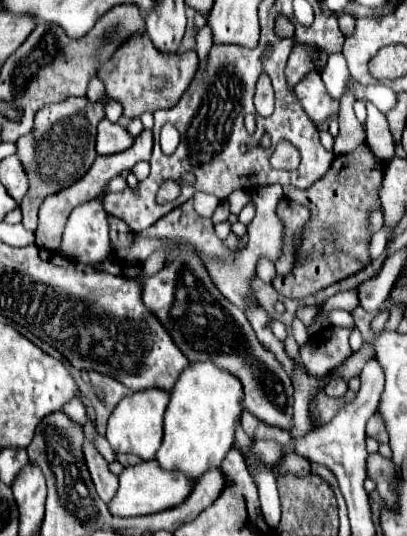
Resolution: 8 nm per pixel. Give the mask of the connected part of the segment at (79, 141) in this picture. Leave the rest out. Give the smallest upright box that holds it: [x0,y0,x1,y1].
[18,97,104,231]

